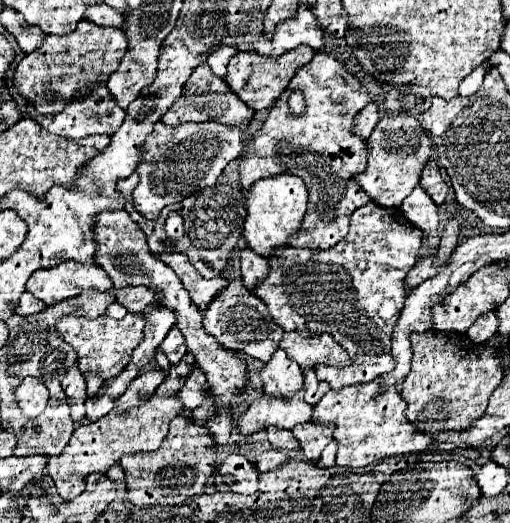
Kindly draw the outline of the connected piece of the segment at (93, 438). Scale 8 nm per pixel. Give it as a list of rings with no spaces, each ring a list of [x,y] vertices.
[[[193,353],[185,355],[187,361],[181,361],[179,365],[173,365],[173,373],[165,379],[157,393],[145,401],[141,407],[131,409],[127,415],[119,415],[117,411],[111,411],[109,415],[101,417],[95,423],[87,423],[75,429],[71,435],[71,441],[67,443],[65,451],[57,457],[47,457],[47,471],[51,479],[55,481],[57,493],[65,499],[71,501],[77,495],[85,491],[85,477],[89,473],[105,473],[107,467],[115,465],[123,455],[127,453],[141,453],[141,451],[155,451],[161,447],[161,441],[167,437],[169,423],[173,421],[175,415],[181,415],[183,405],[179,401],[179,389],[183,387],[183,381],[187,379],[187,373],[195,367],[195,357]]]

